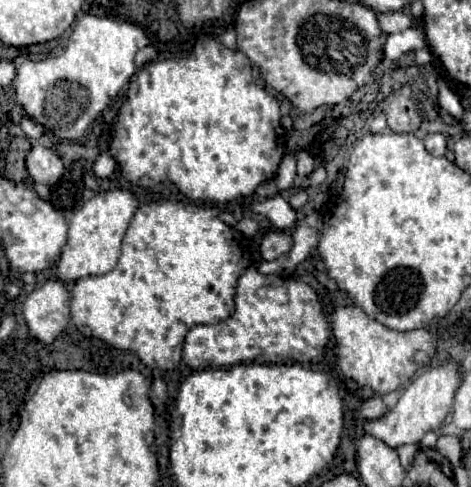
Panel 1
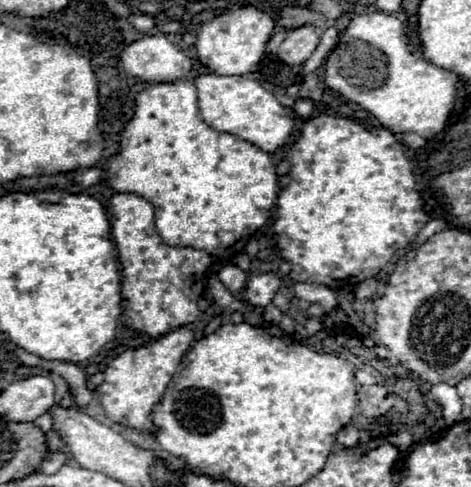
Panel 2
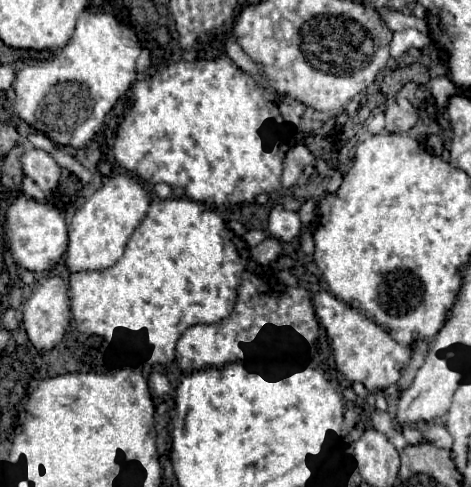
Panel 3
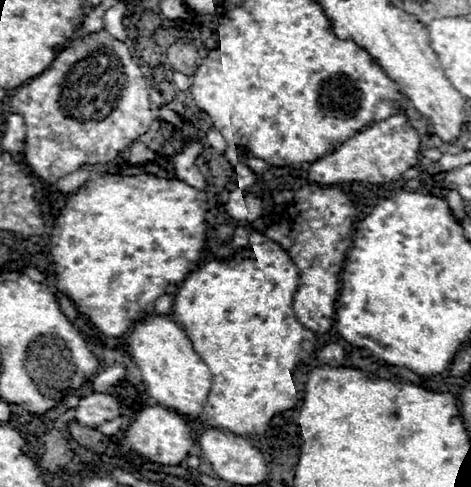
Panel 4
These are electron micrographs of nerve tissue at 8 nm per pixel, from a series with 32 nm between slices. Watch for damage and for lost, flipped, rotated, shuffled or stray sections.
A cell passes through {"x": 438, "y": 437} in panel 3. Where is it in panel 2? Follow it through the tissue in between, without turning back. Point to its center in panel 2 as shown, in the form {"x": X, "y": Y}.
{"x": 52, "y": 463}

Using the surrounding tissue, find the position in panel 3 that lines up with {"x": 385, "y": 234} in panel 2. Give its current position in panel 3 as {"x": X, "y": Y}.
{"x": 236, "y": 94}

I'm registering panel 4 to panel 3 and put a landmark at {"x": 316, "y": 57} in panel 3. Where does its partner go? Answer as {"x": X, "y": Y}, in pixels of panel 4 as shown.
{"x": 96, "y": 112}

